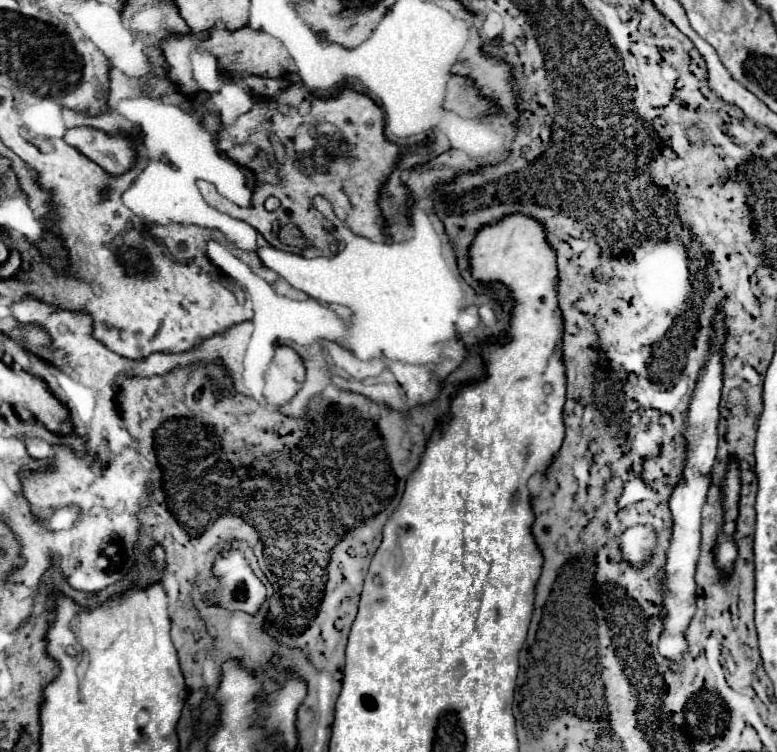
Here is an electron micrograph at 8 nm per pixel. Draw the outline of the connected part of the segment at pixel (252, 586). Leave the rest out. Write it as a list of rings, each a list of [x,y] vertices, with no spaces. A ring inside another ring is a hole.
[[[238,550],[222,554],[212,570],[220,576],[220,590],[212,596],[212,602],[228,610],[244,610],[248,614],[258,612],[266,600],[266,590],[252,574],[246,558]]]

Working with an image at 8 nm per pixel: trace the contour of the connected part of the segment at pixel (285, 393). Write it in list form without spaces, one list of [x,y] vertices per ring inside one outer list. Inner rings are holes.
[[[278,346],[270,362],[270,368],[264,376],[266,400],[276,408],[286,404],[302,388],[304,376],[306,370],[300,356],[292,348]]]

